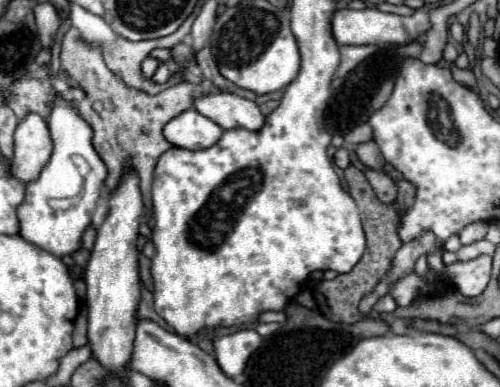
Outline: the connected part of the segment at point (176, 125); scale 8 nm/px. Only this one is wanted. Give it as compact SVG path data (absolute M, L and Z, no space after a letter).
M191 108L173 118L163 128L163 134L173 146L187 150L201 150L213 146L223 136L223 128Z

